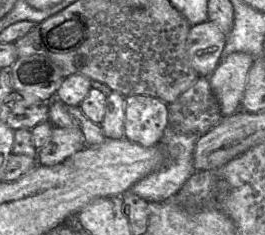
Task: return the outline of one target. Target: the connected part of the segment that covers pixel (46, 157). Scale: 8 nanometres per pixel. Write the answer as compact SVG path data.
M54 126L48 142L38 150L37 162L39 165L54 166L85 147L87 145L78 126L73 128Z

